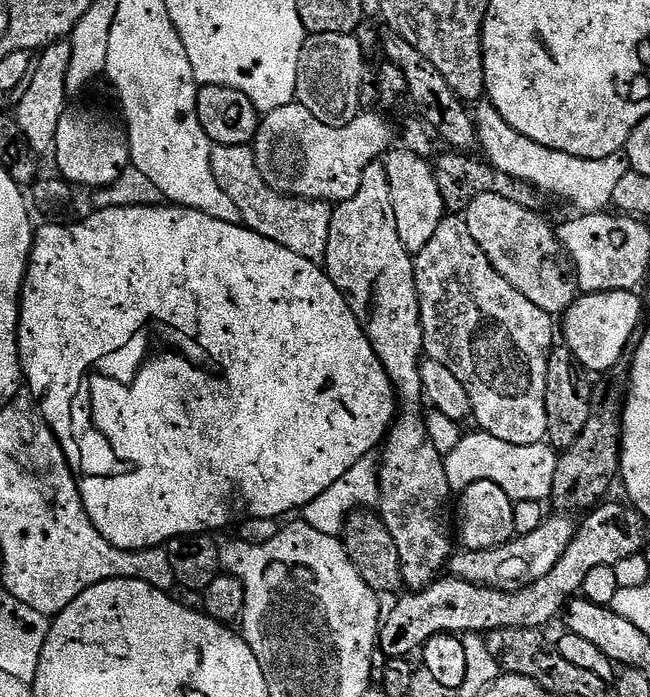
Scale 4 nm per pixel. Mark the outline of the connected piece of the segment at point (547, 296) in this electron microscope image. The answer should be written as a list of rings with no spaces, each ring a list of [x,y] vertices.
[[[498,194],[476,195],[463,209],[462,216],[466,235],[478,245],[482,254],[486,254],[494,270],[518,290],[518,294],[530,298],[538,310],[546,310],[549,314],[563,313],[571,306],[574,288],[569,277],[568,280],[564,277],[559,262],[552,257],[554,232],[544,218],[514,202],[506,202],[506,198],[498,198]]]

